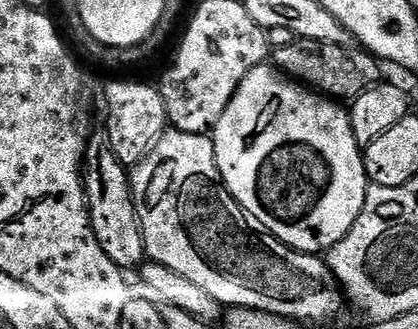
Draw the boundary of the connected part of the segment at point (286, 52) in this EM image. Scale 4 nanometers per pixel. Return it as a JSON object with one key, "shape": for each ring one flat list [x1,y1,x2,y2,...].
{"shape":[[296,38,294,42,274,47,273,62,282,73,332,100,350,100,374,86,381,78,380,59,362,48,351,49,350,45]]}

